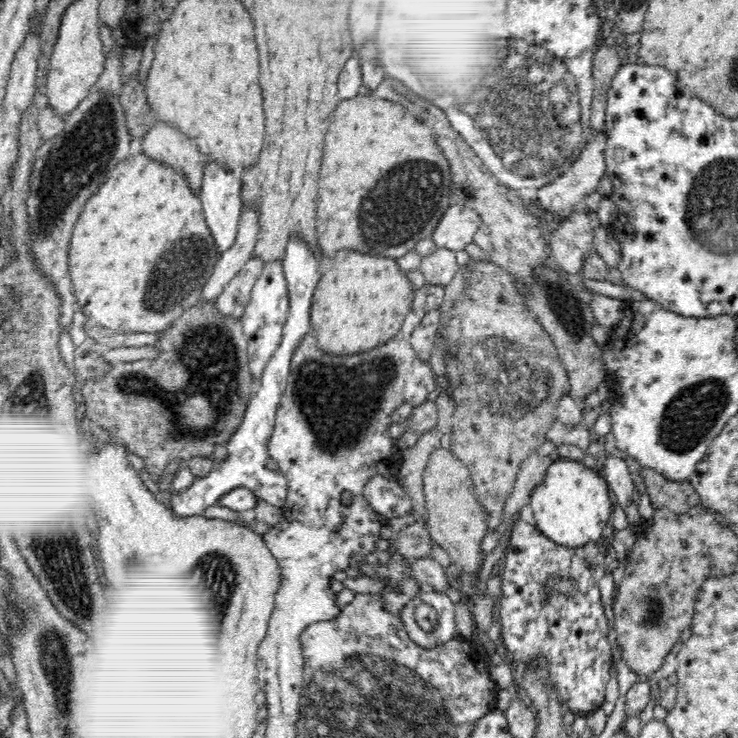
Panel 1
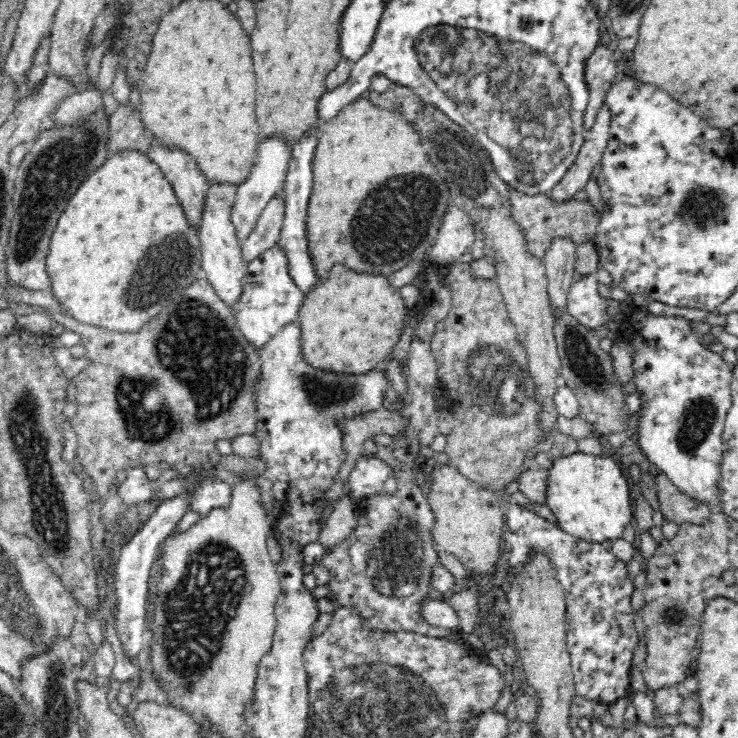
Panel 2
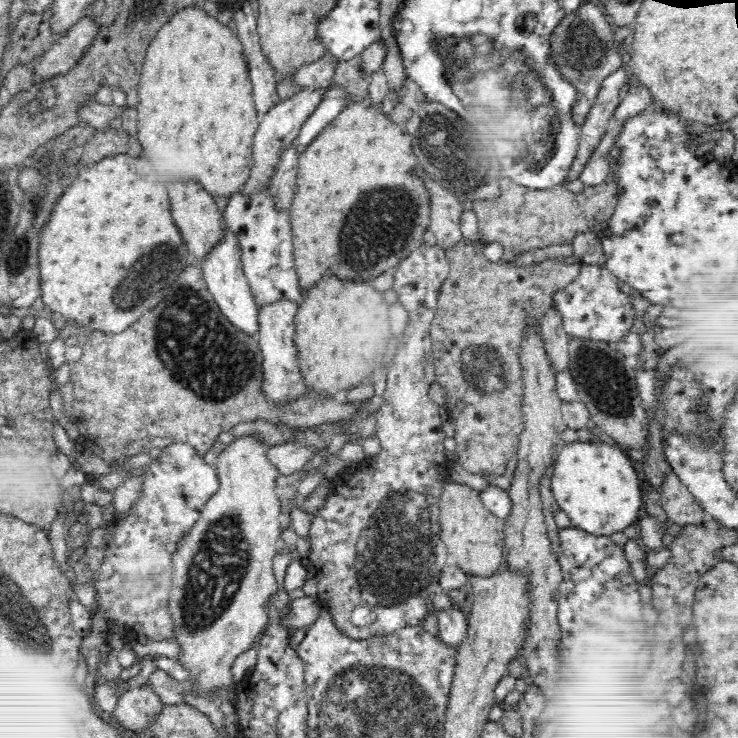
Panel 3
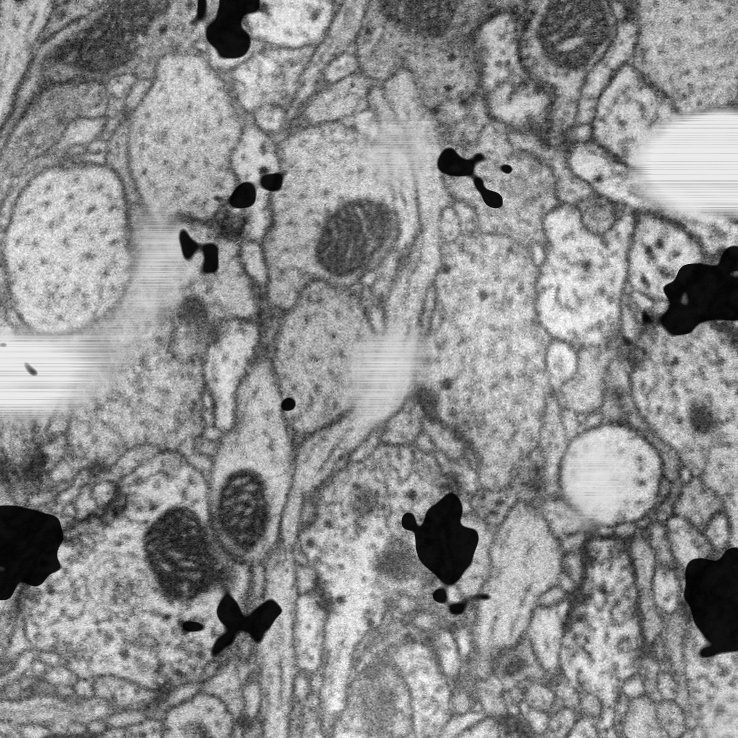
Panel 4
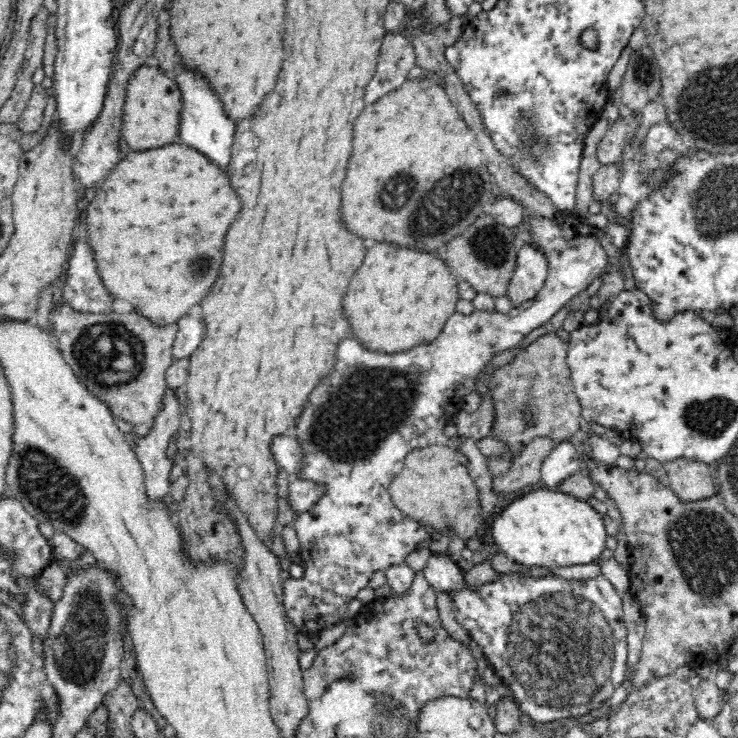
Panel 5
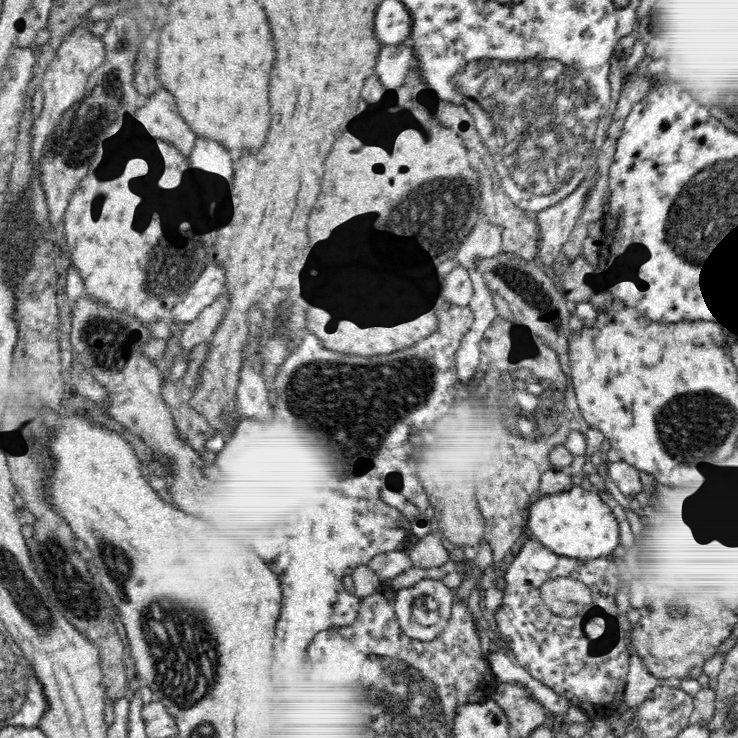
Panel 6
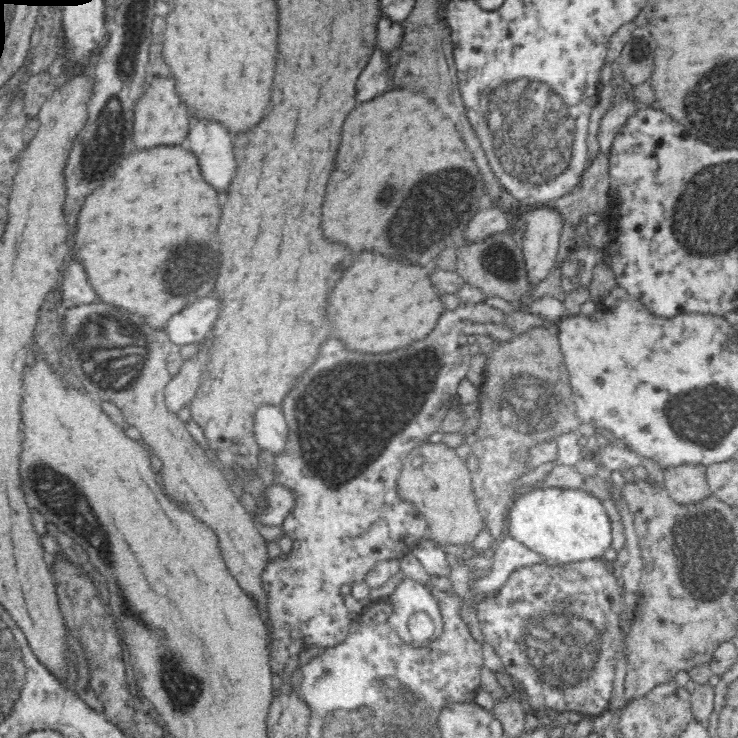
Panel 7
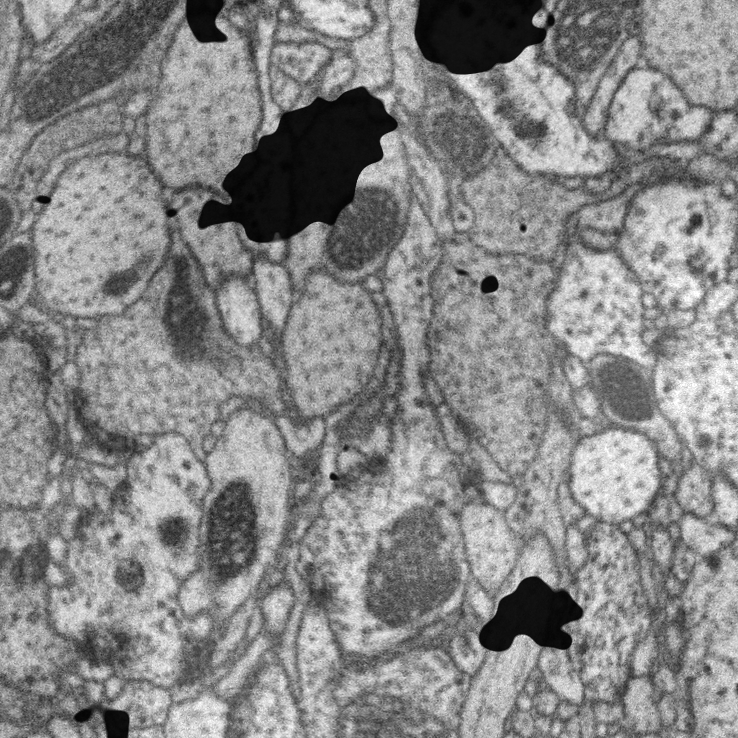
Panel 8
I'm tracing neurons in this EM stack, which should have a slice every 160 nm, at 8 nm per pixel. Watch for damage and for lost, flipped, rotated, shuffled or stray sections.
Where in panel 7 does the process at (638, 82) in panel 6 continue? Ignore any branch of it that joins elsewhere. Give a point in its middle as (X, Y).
(615, 118)

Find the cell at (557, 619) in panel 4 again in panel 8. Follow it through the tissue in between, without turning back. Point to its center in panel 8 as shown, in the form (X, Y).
(554, 662)

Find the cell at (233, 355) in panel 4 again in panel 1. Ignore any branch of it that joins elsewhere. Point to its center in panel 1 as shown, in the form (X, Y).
(223, 197)

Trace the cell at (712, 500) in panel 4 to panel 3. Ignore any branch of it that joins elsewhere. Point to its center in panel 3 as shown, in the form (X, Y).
(682, 507)

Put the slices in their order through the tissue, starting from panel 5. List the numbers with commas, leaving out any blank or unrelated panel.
5, 7, 6, 1, 2, 3, 8, 4

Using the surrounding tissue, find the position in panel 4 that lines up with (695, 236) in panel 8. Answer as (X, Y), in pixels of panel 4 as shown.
(683, 238)

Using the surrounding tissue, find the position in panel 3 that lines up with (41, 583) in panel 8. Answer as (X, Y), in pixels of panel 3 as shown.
(33, 588)

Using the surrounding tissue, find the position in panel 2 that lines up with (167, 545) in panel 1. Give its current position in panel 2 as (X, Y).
(167, 550)

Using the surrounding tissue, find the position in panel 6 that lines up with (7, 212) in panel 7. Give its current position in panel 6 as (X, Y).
(8, 192)

